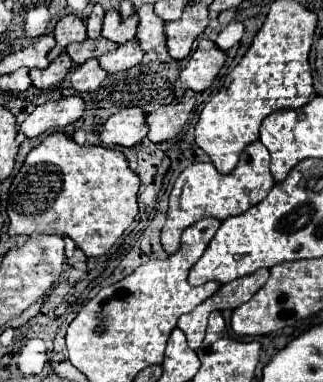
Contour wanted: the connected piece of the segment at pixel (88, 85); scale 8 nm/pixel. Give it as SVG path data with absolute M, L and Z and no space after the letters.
M95 58L87 60L85 64L77 66L73 72L71 72L71 86L79 92L93 92L101 86L101 82L105 80L107 72L99 66L99 62Z

